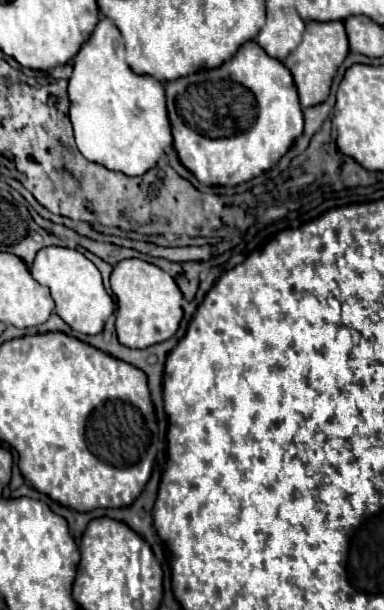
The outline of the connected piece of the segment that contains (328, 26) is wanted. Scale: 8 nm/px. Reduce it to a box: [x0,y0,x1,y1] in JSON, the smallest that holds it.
[284,21,348,107]

